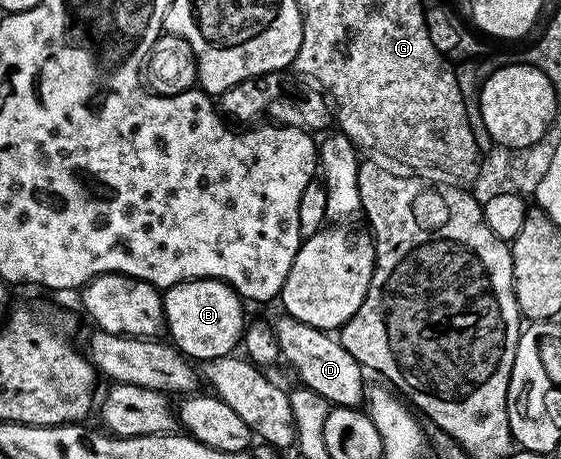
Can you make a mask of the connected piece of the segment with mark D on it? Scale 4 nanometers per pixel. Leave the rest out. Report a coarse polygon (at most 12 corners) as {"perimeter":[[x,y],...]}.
{"perimeter":[[283,315],[282,360],[332,406],[358,406],[365,370],[330,332]]}

